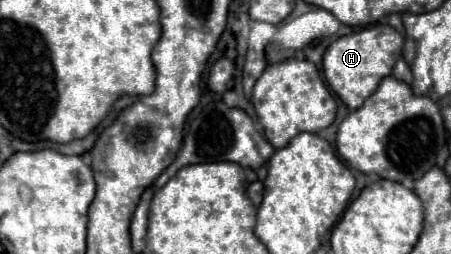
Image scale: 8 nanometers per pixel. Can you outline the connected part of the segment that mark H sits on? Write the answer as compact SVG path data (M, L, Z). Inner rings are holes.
M374 24L334 40L324 54L324 76L328 86L338 94L338 98L350 108L358 110L364 100L376 90L382 78L390 76L396 60L400 58L404 38L388 24Z

